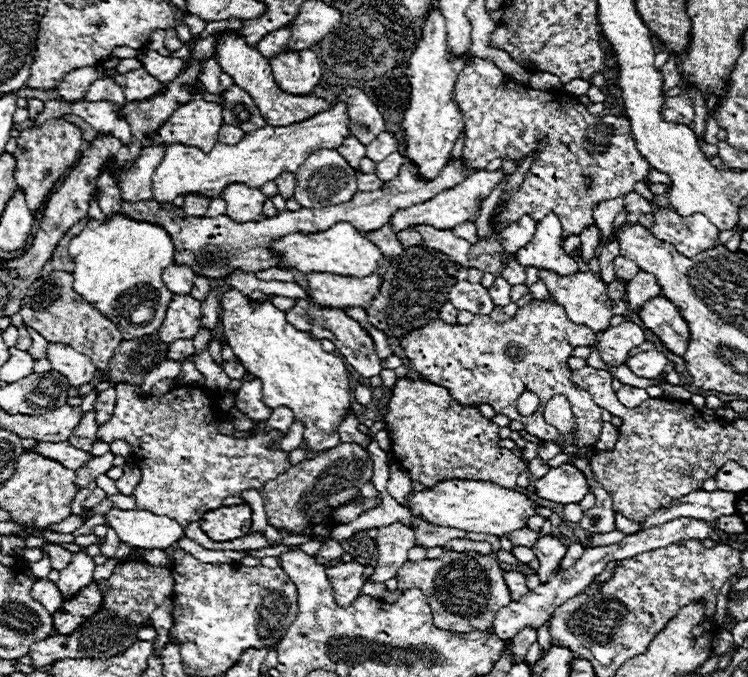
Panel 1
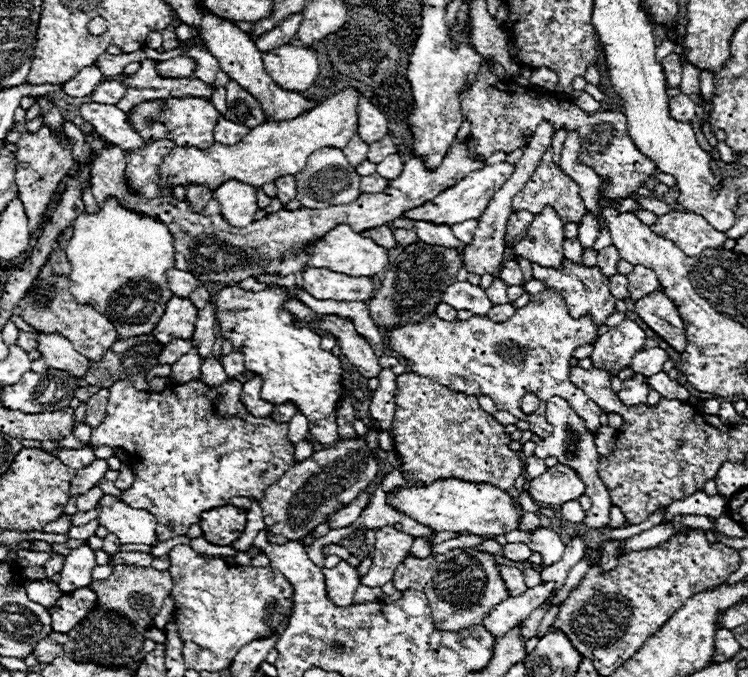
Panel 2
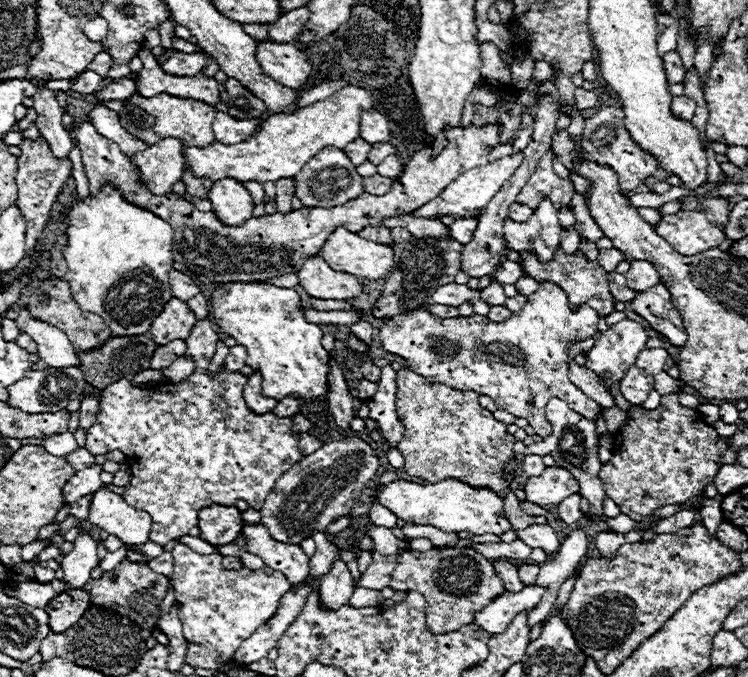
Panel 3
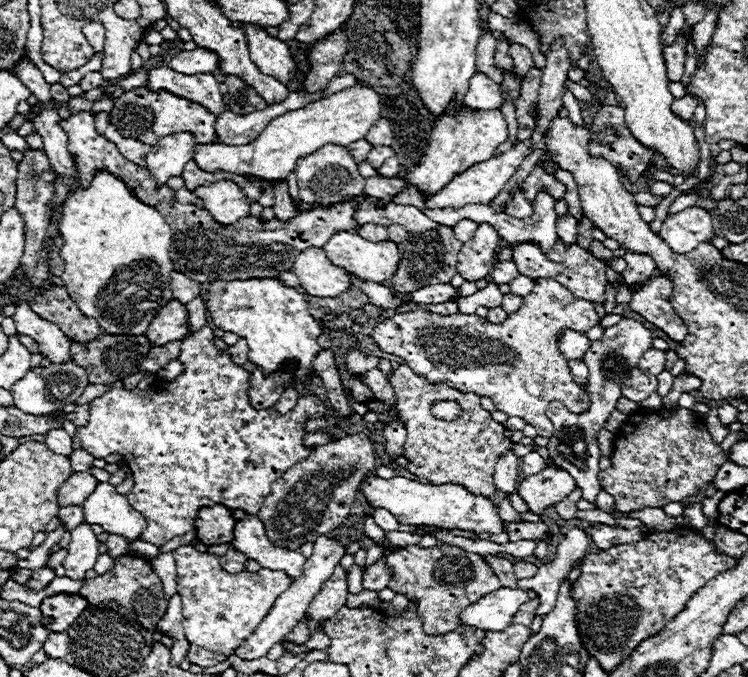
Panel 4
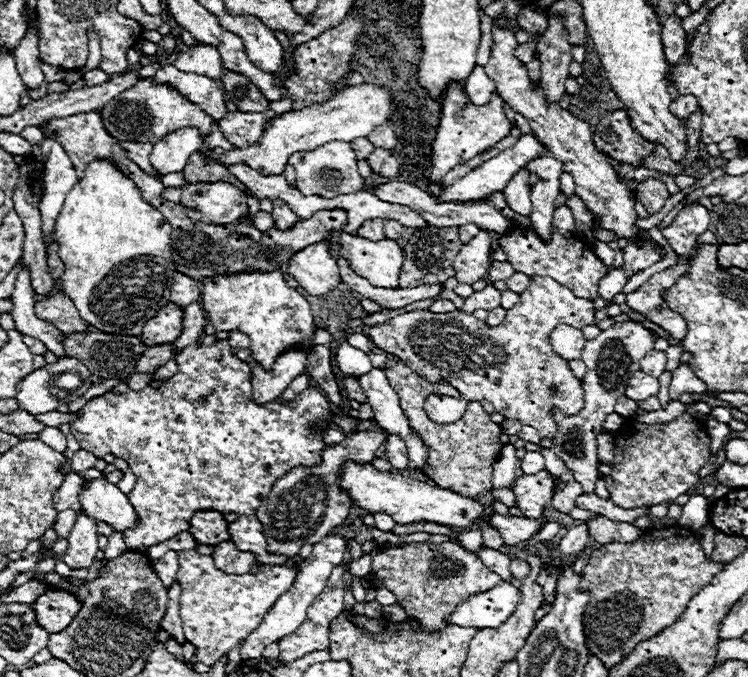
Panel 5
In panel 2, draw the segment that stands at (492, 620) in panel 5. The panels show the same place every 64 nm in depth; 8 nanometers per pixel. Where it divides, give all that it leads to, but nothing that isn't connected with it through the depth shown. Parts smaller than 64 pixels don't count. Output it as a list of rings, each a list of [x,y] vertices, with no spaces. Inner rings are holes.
[[[546,582],[534,588],[528,588],[524,594],[516,598],[510,596],[508,600],[504,600],[504,604],[498,604],[490,612],[490,616],[486,616],[484,628],[488,628],[488,632],[492,632],[494,636],[502,638],[512,628],[520,626],[538,606],[542,606],[550,598],[552,592],[554,592],[554,584]]]

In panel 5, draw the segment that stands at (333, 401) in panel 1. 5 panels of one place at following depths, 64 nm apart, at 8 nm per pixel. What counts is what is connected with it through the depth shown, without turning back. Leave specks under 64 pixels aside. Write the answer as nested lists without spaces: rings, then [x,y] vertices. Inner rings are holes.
[[[252,272],[236,276],[214,276],[202,280],[202,304],[208,320],[218,330],[238,330],[250,338],[250,356],[264,368],[270,370],[276,358],[294,348],[312,350],[312,336],[316,332],[310,304],[294,288],[286,286],[284,274],[274,272]]]

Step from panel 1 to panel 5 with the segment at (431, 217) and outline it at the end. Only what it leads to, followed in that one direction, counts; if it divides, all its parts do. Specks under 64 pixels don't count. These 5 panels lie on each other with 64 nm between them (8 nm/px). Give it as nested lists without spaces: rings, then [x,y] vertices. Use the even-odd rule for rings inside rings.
[[[526,134],[526,136],[520,136],[518,142],[510,148],[506,148],[504,152],[500,152],[498,156],[482,162],[480,166],[476,166],[474,170],[470,170],[464,178],[456,180],[452,186],[448,186],[442,194],[436,196],[436,202],[454,202],[454,204],[464,204],[464,202],[480,202],[480,200],[486,200],[490,194],[494,192],[502,192],[506,188],[506,184],[512,180],[512,176],[524,168],[530,160],[542,156],[546,152],[544,144],[534,136],[534,134]]]

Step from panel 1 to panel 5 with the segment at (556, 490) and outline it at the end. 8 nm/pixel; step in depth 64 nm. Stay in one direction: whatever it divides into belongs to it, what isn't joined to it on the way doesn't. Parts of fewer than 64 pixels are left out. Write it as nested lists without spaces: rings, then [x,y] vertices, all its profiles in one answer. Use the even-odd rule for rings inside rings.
[[[542,470],[538,474],[518,478],[512,490],[518,498],[518,508],[524,512],[524,516],[538,520],[546,504],[550,504],[554,496],[556,480],[546,470]]]

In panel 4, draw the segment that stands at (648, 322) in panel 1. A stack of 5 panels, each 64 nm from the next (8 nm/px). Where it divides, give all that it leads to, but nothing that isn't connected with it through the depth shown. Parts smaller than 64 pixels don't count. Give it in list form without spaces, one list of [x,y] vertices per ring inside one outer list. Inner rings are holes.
[[[658,276],[650,284],[642,286],[634,292],[630,300],[630,308],[644,316],[650,324],[666,332],[674,342],[682,342],[686,338],[686,324],[674,312],[670,304],[672,282],[666,276]]]

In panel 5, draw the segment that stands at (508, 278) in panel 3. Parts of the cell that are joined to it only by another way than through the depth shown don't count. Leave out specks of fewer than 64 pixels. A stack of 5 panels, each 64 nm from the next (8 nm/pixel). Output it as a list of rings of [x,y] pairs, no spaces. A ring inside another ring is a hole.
[[[492,262],[492,272],[488,272],[488,280],[490,282],[498,282],[498,280],[508,280],[516,270],[512,268],[510,262]]]

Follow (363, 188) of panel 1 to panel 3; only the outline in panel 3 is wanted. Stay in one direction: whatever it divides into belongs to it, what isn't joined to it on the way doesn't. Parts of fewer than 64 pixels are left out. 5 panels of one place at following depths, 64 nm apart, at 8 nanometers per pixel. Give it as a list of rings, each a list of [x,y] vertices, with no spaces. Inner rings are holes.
[[[374,174],[374,176],[370,176],[370,178],[364,178],[364,192],[380,196],[380,194],[386,194],[386,192],[392,188],[392,184],[394,184],[394,180],[388,180],[388,178],[384,178],[384,176]]]

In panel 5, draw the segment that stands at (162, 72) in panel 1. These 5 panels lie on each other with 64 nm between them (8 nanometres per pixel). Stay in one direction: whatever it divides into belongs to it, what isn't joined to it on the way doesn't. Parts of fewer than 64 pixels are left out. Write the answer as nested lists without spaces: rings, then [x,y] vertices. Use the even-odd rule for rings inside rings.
[[[196,44],[188,52],[182,52],[172,62],[172,66],[176,66],[180,72],[212,76],[214,80],[218,80],[224,74],[218,50],[212,46],[206,46],[206,44]]]

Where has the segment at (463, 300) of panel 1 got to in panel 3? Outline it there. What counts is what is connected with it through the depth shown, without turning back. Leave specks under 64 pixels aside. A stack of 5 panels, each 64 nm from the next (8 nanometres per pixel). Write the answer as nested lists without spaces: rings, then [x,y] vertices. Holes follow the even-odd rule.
[[[446,284],[444,288],[438,288],[430,298],[430,304],[448,304],[458,308],[464,302],[470,302],[474,308],[474,314],[486,316],[490,310],[490,304],[482,300],[482,292],[480,290],[472,290],[466,284]]]

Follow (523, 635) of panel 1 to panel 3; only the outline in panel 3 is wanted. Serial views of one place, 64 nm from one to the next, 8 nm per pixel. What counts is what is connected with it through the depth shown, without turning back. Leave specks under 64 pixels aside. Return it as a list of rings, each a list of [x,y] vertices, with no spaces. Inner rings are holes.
[[[572,530],[568,538],[562,542],[560,552],[554,560],[540,566],[540,574],[536,580],[536,586],[544,586],[546,592],[540,600],[540,604],[528,614],[528,626],[540,624],[552,610],[558,590],[564,584],[564,580],[572,574],[572,570],[582,562],[588,550],[588,536],[582,530]]]

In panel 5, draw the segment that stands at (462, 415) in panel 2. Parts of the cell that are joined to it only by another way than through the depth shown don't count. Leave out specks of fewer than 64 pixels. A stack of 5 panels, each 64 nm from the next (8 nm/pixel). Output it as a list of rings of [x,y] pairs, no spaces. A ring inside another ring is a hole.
[[[396,362],[394,366],[390,366],[386,370],[386,376],[388,376],[388,382],[392,384],[392,388],[396,388],[396,394],[400,398],[400,408],[406,414],[406,418],[410,420],[412,432],[422,436],[422,442],[428,446],[428,460],[426,460],[426,466],[422,472],[430,480],[434,480],[436,486],[440,486],[440,488],[452,488],[452,490],[462,492],[464,496],[472,496],[472,498],[480,498],[480,496],[488,494],[492,490],[492,464],[502,450],[502,444],[500,444],[502,426],[494,424],[490,420],[490,414],[482,410],[478,400],[468,402],[468,408],[458,422],[436,424],[424,412],[424,400],[430,394],[458,398],[460,392],[456,388],[452,388],[450,384],[444,384],[444,382],[432,384],[432,382],[424,380],[422,376],[416,376],[412,372],[412,368],[408,368],[404,362]]]

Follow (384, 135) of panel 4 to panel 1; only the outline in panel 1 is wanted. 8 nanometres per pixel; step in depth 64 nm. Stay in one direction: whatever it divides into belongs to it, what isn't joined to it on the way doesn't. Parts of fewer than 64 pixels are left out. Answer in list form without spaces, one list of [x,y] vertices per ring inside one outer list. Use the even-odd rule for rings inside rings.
[[[350,86],[338,96],[338,100],[348,104],[346,114],[350,118],[350,134],[356,136],[362,144],[370,144],[380,132],[386,130],[378,106],[368,98],[364,90]]]

